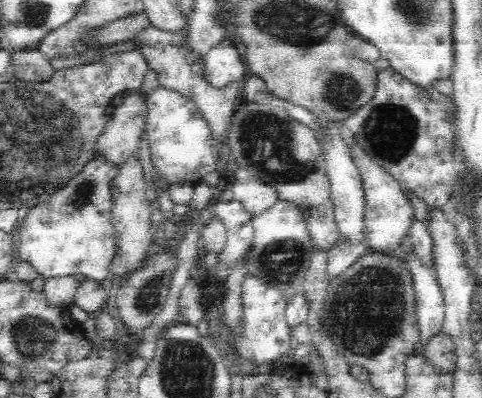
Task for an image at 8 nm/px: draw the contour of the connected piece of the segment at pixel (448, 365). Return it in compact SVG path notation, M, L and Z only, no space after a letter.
M442 328L428 339L420 353L430 359L439 371L446 372L455 370L457 356L454 350L452 337Z

